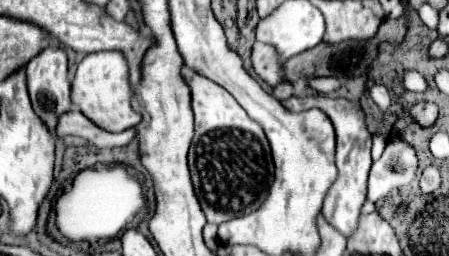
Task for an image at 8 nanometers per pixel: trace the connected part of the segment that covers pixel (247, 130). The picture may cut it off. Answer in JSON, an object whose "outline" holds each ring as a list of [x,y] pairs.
{"outline":[[[194,74],[190,80],[196,134],[190,146],[188,164],[200,206],[212,224],[250,214],[260,208],[274,178],[270,144],[260,124],[256,124],[234,96],[216,82]]]}

